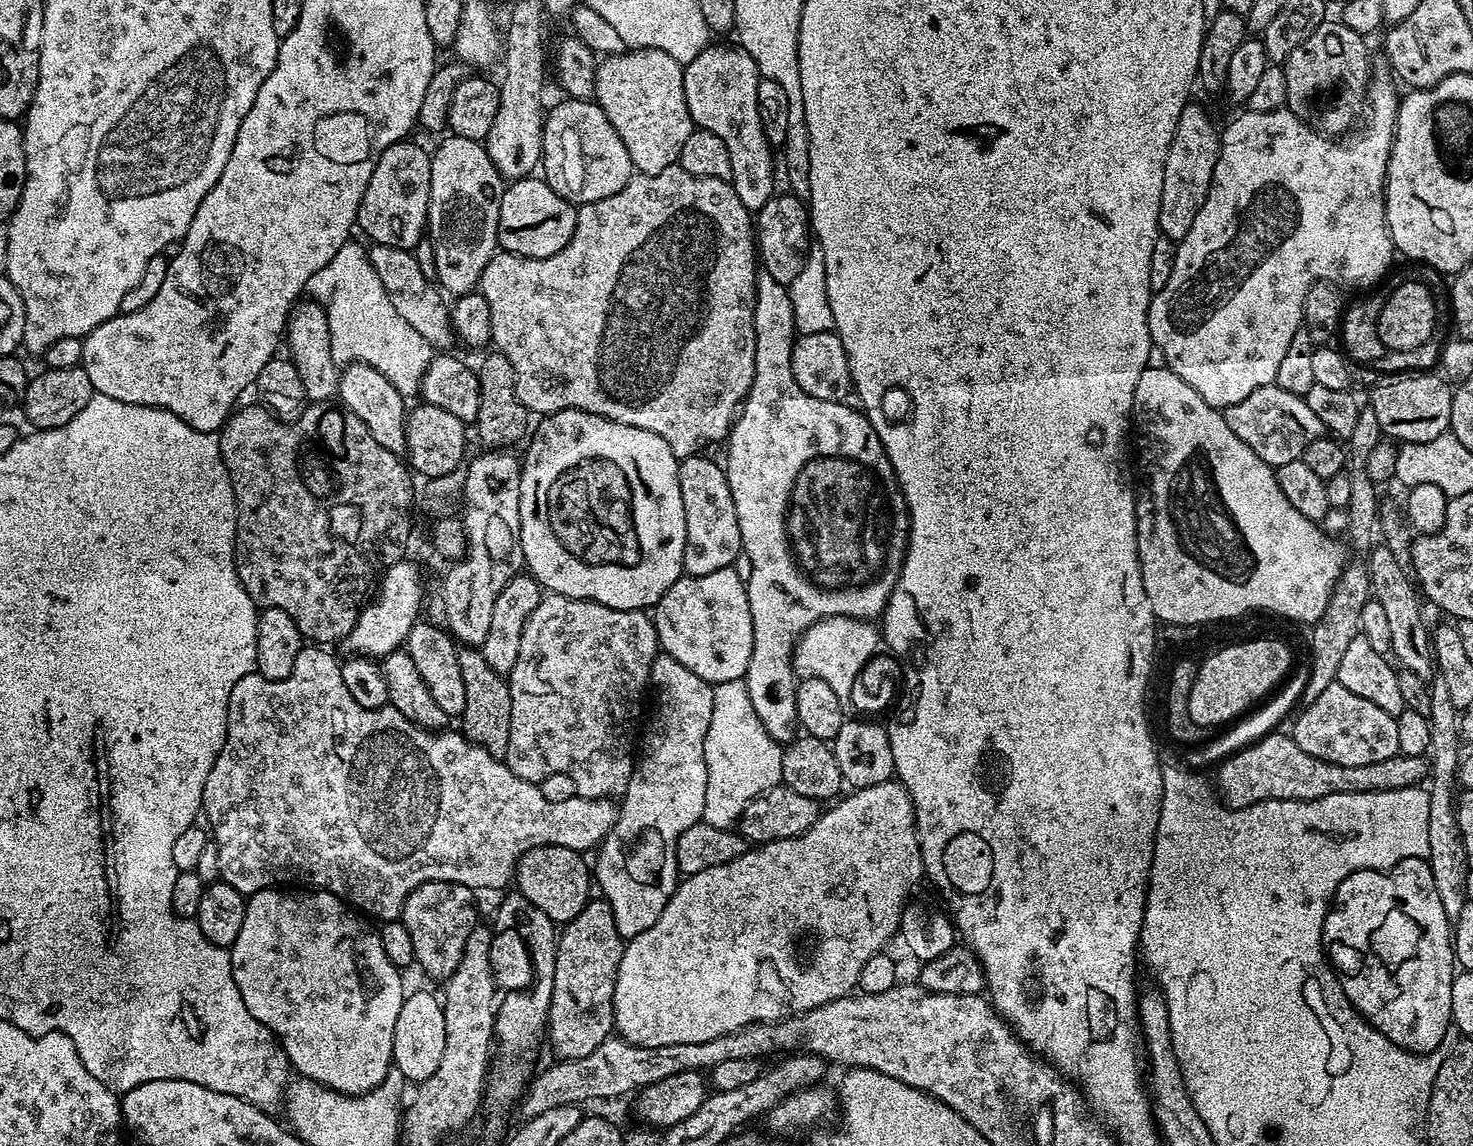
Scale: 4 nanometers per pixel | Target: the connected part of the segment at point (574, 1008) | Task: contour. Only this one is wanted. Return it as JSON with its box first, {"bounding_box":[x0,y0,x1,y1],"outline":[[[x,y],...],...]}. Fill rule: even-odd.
{"bounding_box":[546,898,625,1060],"outline":[[[603,898],[589,899],[584,909],[559,929],[554,978],[552,979],[552,997],[549,1000],[546,1023],[546,1037],[548,1036],[549,1042],[552,1043],[553,1057],[556,1060],[586,1058],[586,1054],[590,1054],[601,1042],[609,1039],[614,1028],[612,994],[624,946],[625,941],[614,926],[610,906]]]}

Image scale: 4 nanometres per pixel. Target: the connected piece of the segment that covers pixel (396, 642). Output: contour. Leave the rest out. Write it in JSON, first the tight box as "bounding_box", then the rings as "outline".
{"bounding_box":[346,558,424,658],"outline":[[[401,558],[395,564],[385,568],[378,580],[378,591],[375,593],[376,600],[369,599],[360,610],[359,618],[354,626],[348,629],[346,644],[353,648],[353,653],[364,658],[383,658],[397,651],[407,641],[412,625],[417,623],[420,612],[420,603],[424,600],[424,588],[420,585],[420,572],[412,564],[407,564],[407,559]]]}

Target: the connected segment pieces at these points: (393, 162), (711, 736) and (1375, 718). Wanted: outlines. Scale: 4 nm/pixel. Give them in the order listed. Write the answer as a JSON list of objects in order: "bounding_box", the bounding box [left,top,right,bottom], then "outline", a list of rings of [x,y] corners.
[{"bounding_box":[356,143,432,250],"outline":[[[408,143],[392,144],[377,158],[360,208],[356,211],[359,231],[361,228],[372,244],[412,250],[425,235],[432,157],[418,145]]]},{"bounding_box":[703,680,783,829],"outline":[[[744,680],[722,682],[713,687],[712,693],[714,714],[710,714],[704,747],[708,777],[703,823],[731,829],[747,804],[781,783],[783,751],[778,741],[762,726]]]},{"bounding_box":[1290,683,1400,766],"outline":[[[1338,683],[1328,685],[1314,702],[1303,705],[1299,712],[1300,717],[1290,729],[1290,735],[1298,742],[1298,746],[1302,746],[1302,750],[1306,750],[1306,754],[1314,754],[1314,758],[1322,758],[1338,766],[1370,766],[1370,762],[1385,764],[1390,758],[1400,755],[1396,717],[1386,714],[1382,706],[1374,706],[1374,702],[1354,694],[1354,690],[1346,690],[1346,686]]]}]

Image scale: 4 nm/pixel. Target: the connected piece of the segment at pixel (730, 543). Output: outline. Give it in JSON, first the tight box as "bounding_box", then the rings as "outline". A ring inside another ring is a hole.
{"bounding_box":[678,454,742,576],"outline":[[[708,454],[685,456],[679,461],[678,482],[686,510],[684,572],[689,576],[714,574],[714,570],[733,567],[742,556],[738,510],[734,510],[725,469],[704,455]]]}

